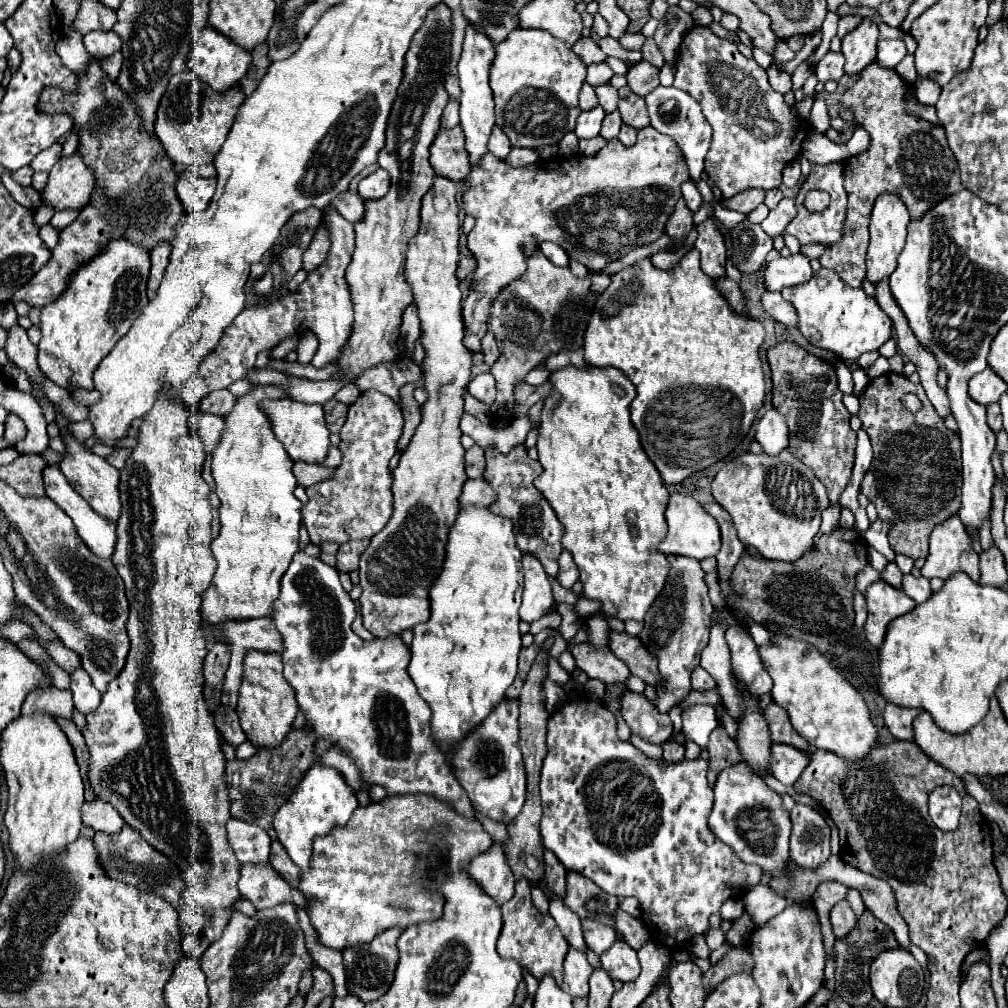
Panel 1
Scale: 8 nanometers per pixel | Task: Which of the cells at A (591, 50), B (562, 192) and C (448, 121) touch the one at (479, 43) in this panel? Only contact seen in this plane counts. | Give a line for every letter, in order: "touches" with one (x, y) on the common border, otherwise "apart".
A: apart
B: touches (480, 162)
C: touches (458, 110)

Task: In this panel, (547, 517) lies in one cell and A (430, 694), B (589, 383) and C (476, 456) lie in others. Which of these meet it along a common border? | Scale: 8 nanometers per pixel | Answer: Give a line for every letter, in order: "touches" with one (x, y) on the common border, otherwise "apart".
A: touches (513, 527)
B: touches (548, 503)
C: touches (485, 463)

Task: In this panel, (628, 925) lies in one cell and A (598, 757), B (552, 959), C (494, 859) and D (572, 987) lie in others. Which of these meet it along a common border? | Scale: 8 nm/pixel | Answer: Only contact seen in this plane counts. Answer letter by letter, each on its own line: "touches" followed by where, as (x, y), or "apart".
A: touches (646, 928)
B: apart
C: apart
D: apart

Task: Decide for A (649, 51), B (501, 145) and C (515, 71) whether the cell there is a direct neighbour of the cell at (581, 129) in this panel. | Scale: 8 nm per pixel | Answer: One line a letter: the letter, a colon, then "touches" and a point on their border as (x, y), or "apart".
A: apart
B: apart
C: touches (576, 120)

